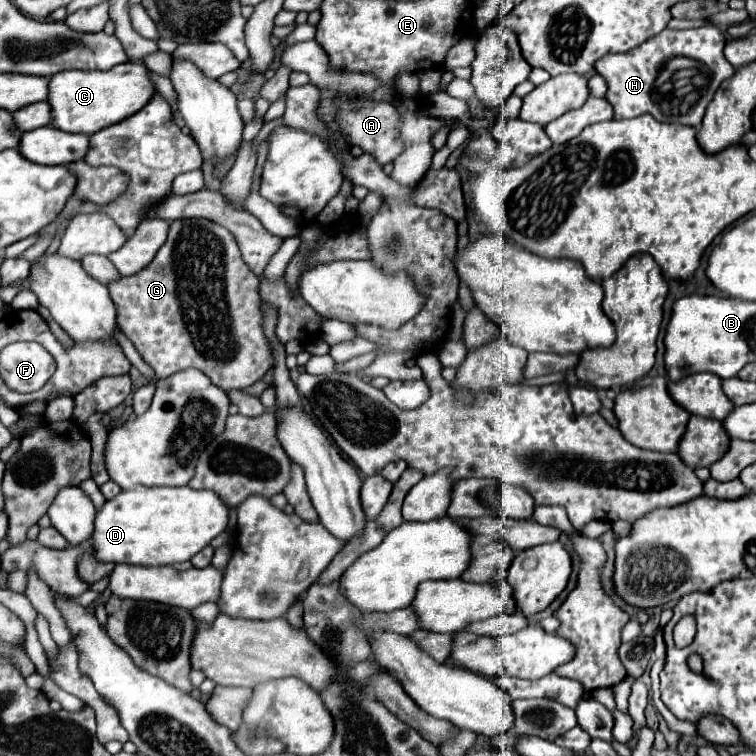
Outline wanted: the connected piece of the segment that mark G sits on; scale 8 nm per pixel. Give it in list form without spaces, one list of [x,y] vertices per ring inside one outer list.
[[[178,219],[170,223],[168,239],[156,253],[154,261],[130,277],[112,281],[108,291],[116,305],[116,323],[158,379],[194,367],[214,385],[228,391],[256,383],[274,365],[270,341],[264,335],[264,313],[258,285],[258,277],[242,261],[240,249],[230,231],[208,219]]]

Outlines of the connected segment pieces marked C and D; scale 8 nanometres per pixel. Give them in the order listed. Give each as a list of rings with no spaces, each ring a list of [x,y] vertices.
[[[128,61],[112,67],[110,71],[60,71],[50,79],[48,103],[52,107],[52,125],[68,133],[94,135],[96,131],[114,125],[138,113],[156,93],[150,81],[150,69],[142,61]]]
[[[136,485],[128,491],[120,491],[114,499],[106,501],[96,513],[92,537],[82,545],[82,551],[92,549],[92,555],[100,563],[128,563],[128,565],[174,565],[192,559],[202,551],[218,533],[228,525],[228,507],[216,499],[214,491],[196,491],[190,487],[144,487]]]

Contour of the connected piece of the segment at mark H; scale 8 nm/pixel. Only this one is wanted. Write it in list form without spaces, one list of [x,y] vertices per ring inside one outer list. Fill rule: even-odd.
[[[704,25],[698,29],[682,29],[682,31],[664,29],[660,31],[660,35],[654,35],[652,39],[644,41],[640,47],[624,55],[608,55],[600,59],[600,63],[596,63],[596,69],[608,85],[606,99],[614,109],[614,119],[628,119],[650,113],[660,123],[680,123],[698,127],[720,83],[734,75],[734,67],[724,59],[722,53],[724,43],[726,43],[724,33],[714,25]],[[678,55],[702,63],[708,75],[706,81],[684,81],[682,85],[676,87],[674,83],[656,85],[656,79],[664,69],[664,65],[668,63],[668,59]]]

